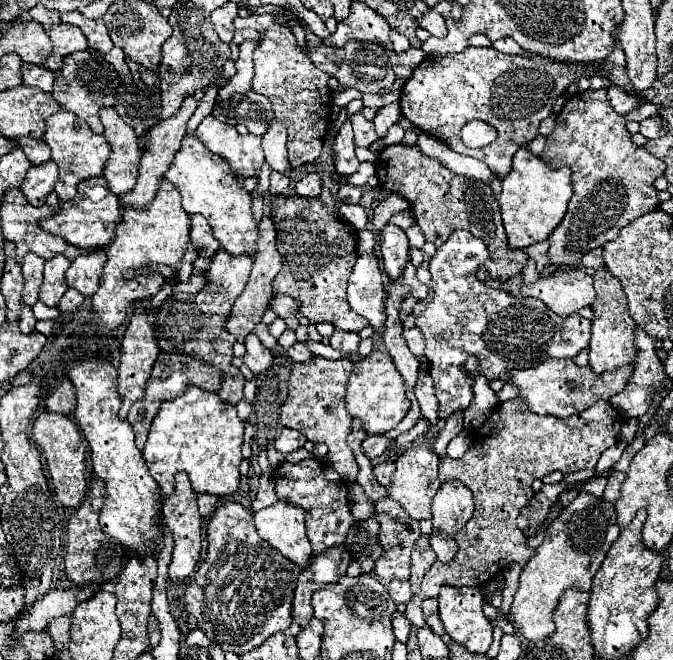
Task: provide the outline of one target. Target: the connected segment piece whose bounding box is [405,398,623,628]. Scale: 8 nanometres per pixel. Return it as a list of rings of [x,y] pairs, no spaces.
[[[515,398],[515,400],[499,404],[491,412],[487,422],[475,432],[475,442],[469,448],[469,452],[459,460],[443,458],[439,464],[441,482],[459,480],[473,492],[475,512],[473,512],[473,518],[455,534],[455,542],[459,546],[459,552],[455,554],[455,558],[447,564],[433,562],[433,566],[429,568],[429,574],[423,576],[421,592],[417,596],[413,596],[411,602],[406,605],[405,616],[409,618],[409,622],[419,628],[426,625],[424,615],[420,613],[421,602],[425,598],[437,598],[437,590],[443,584],[481,586],[481,584],[487,584],[489,580],[497,578],[497,574],[501,574],[511,562],[527,564],[531,554],[535,554],[535,550],[531,550],[525,544],[527,538],[517,528],[517,516],[533,498],[531,482],[535,478],[543,478],[545,474],[551,474],[553,470],[559,470],[563,474],[571,474],[571,472],[579,472],[581,468],[595,468],[601,452],[611,448],[619,440],[621,426],[623,426],[621,414],[615,412],[615,408],[611,408],[609,402],[597,402],[595,406],[587,408],[585,412],[579,412],[573,418],[563,418],[563,420],[553,418],[553,416],[535,416],[533,412],[529,412],[527,404],[523,404],[523,398]]]

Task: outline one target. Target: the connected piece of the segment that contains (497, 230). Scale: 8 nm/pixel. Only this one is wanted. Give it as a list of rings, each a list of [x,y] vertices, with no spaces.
[[[417,144],[385,146],[379,152],[375,164],[377,164],[377,178],[381,192],[383,194],[395,192],[409,202],[409,208],[415,216],[415,224],[421,228],[427,242],[441,246],[455,230],[467,230],[485,242],[485,246],[489,248],[489,258],[475,272],[479,280],[487,280],[487,278],[505,280],[523,270],[523,264],[527,262],[529,256],[525,250],[509,248],[505,238],[505,228],[501,220],[497,220],[499,202],[489,184],[451,172],[437,158],[429,158],[421,154],[421,148]]]

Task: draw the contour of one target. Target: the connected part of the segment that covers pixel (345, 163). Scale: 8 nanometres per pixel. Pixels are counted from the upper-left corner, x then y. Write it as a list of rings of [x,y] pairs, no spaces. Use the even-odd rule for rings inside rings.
[[[347,118],[341,132],[335,136],[333,140],[333,164],[337,174],[341,176],[351,176],[357,172],[359,168],[359,160],[355,156],[355,144],[353,144],[353,130],[351,130],[351,123]]]

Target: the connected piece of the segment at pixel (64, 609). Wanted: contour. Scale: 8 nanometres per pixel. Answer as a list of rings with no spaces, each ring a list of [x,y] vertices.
[[[87,584],[87,586],[71,586],[67,590],[51,590],[43,600],[35,602],[31,612],[23,616],[17,622],[15,636],[9,640],[9,644],[15,644],[15,638],[19,638],[23,632],[39,632],[45,630],[49,620],[59,618],[63,614],[71,614],[79,602],[89,600],[95,594],[97,586]]]

